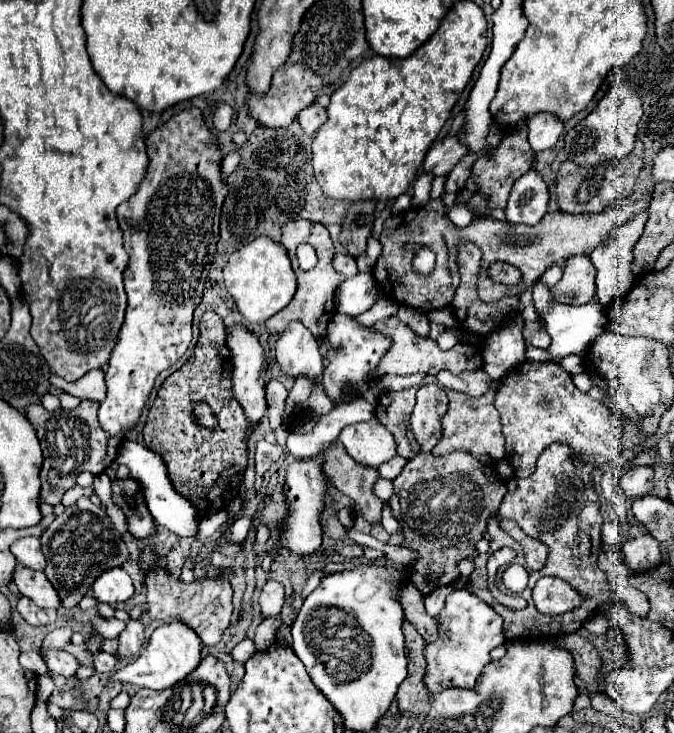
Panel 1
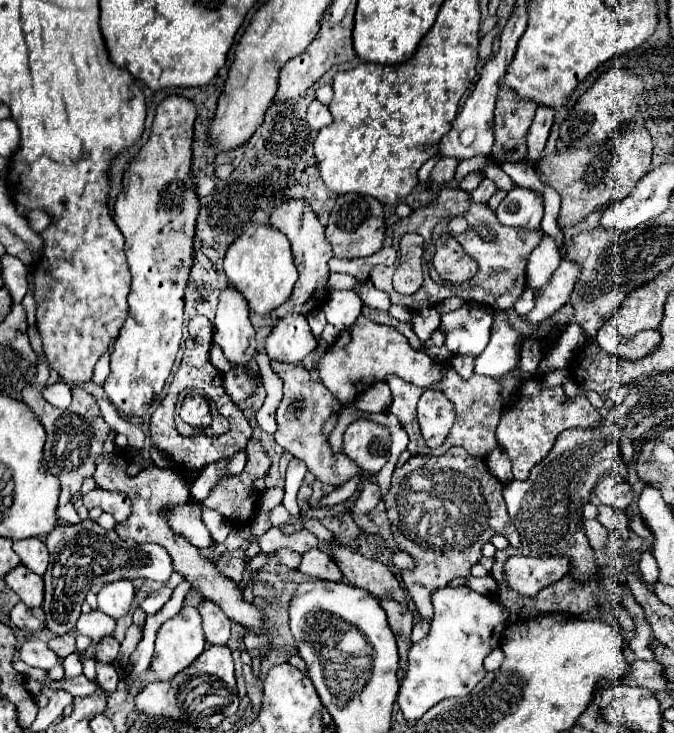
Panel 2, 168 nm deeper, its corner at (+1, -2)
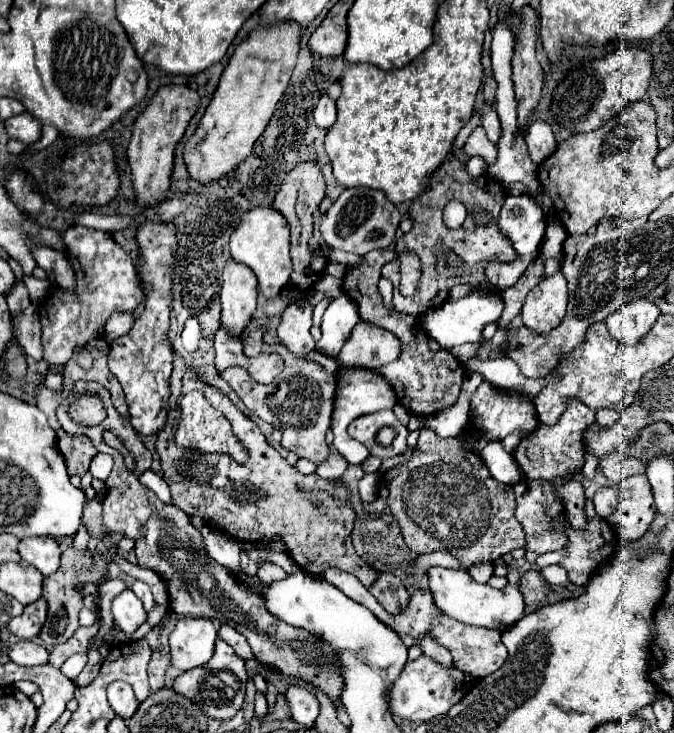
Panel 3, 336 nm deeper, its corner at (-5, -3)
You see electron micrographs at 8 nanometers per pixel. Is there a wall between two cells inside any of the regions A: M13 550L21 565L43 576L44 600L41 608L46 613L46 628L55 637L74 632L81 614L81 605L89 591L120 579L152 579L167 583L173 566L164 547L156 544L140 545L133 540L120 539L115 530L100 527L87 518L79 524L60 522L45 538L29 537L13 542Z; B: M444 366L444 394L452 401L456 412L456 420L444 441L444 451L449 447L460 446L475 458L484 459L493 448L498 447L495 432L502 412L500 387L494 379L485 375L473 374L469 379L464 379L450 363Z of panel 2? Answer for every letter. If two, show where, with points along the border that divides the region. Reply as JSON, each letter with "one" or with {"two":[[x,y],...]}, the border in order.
{"A":{"two":[[44,539],[42,541],[47,548],[48,563],[43,575]]},"B":"one"}

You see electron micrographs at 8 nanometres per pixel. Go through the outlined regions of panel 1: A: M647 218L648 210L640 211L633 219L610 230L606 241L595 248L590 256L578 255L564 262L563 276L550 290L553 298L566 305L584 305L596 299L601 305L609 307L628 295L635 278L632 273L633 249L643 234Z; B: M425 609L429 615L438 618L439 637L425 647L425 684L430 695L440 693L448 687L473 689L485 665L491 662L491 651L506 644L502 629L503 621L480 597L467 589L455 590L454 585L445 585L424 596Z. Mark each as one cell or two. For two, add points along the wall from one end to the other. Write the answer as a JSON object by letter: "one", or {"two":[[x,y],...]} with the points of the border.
{"A":{"two":[[590,256],[589,259],[595,269],[595,298]]},"B":{"two":[[454,589],[444,600],[443,607],[437,615],[438,617]]}}

